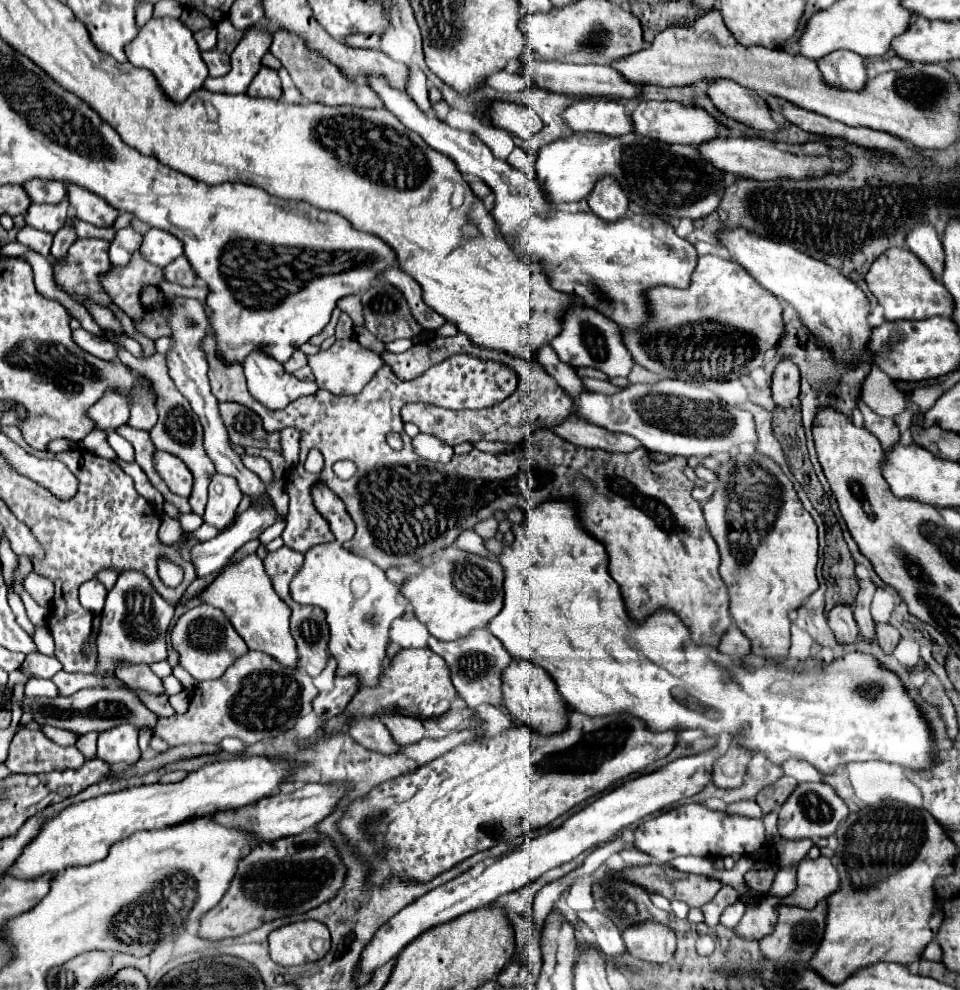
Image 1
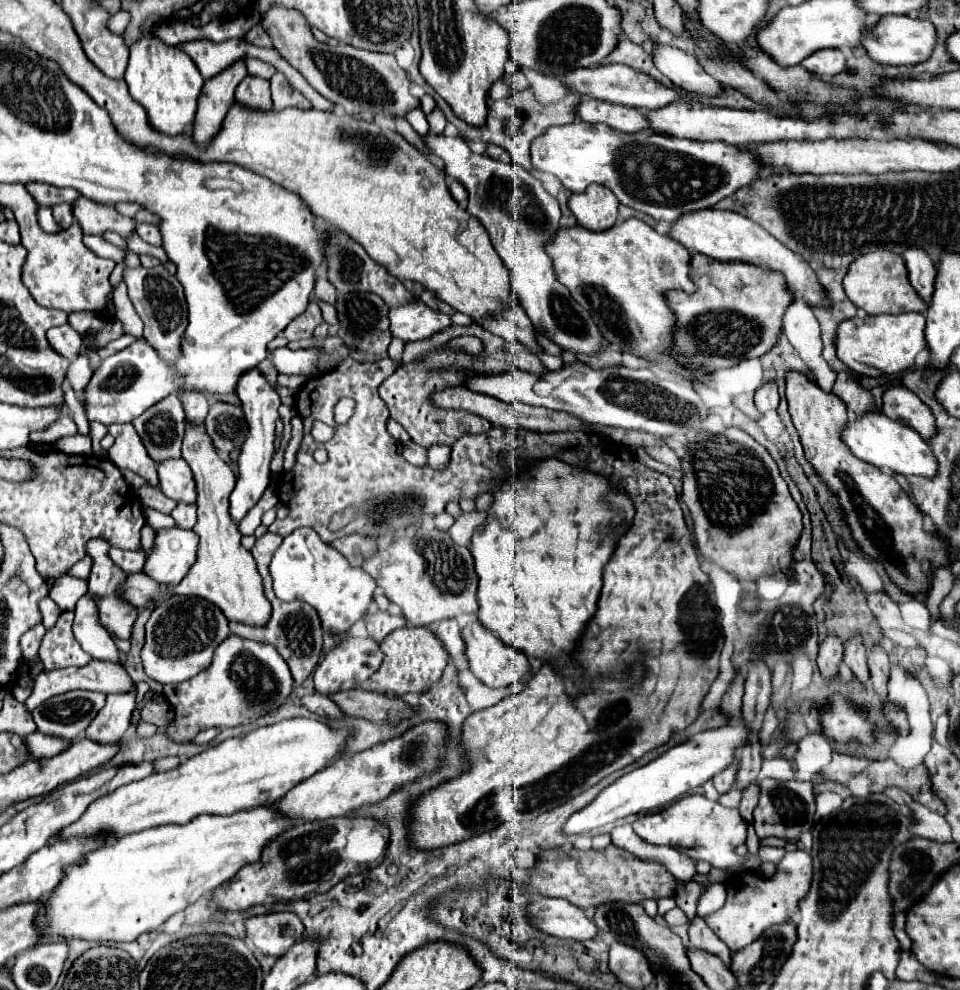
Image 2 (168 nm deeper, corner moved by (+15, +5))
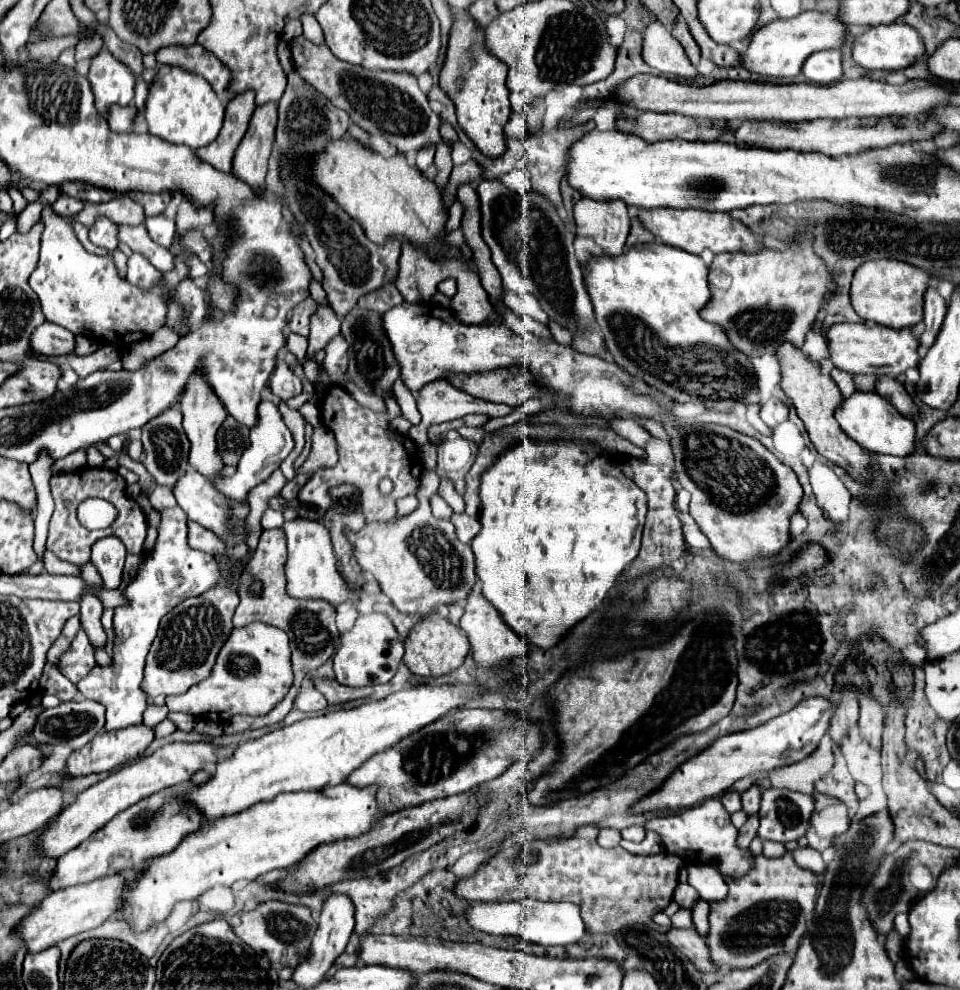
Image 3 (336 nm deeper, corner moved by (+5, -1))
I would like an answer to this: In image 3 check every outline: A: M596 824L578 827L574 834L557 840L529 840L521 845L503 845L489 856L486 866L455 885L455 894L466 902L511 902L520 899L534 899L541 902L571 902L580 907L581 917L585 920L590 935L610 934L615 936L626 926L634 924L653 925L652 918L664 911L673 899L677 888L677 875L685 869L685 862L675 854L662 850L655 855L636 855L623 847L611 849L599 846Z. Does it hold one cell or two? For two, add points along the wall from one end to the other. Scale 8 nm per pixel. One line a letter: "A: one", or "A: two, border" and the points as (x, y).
A: one

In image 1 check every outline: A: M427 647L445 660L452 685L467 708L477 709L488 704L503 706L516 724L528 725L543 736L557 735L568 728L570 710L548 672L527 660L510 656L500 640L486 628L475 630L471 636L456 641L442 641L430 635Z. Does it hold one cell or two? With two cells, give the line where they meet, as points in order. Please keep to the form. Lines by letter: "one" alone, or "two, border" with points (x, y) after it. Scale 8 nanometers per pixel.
A: two, border (514, 658), (501, 675), (503, 705)

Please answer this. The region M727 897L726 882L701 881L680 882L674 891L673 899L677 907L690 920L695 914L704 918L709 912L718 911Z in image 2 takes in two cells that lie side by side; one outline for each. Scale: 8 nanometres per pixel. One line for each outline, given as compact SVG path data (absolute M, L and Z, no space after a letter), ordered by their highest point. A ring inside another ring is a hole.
M703 881L696 914L704 918L709 912L718 911L725 904L726 897L726 882Z
M680 882L674 891L673 899L677 907L685 913L690 920L695 917L697 902L702 893L702 883Z

